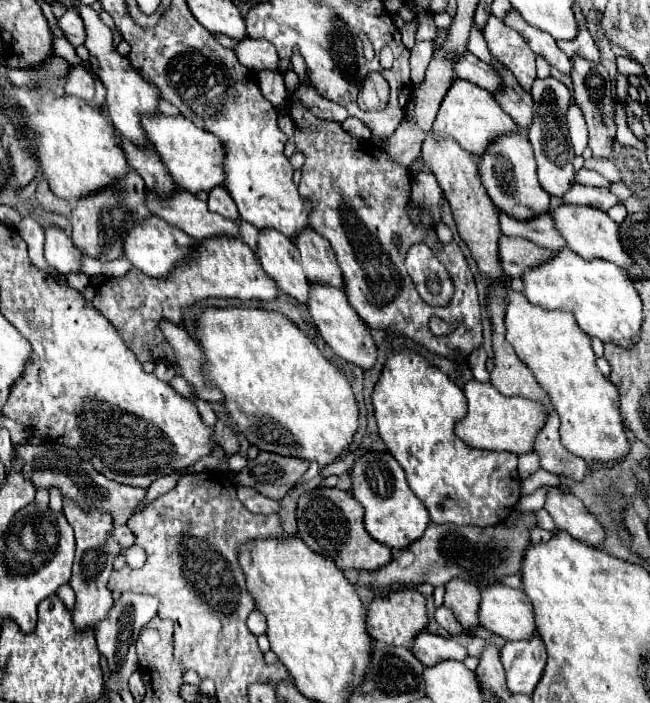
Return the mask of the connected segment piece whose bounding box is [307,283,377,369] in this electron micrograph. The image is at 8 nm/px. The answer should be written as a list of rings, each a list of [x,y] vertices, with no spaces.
[[[309,283],[309,301],[307,311],[313,317],[319,335],[327,341],[327,345],[345,361],[359,365],[363,369],[373,367],[377,357],[377,347],[369,335],[369,327],[361,321],[361,317],[353,311],[353,307],[347,303],[347,297],[341,289],[321,283]]]

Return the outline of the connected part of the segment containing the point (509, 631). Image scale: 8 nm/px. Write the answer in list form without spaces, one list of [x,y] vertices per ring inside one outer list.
[[[505,585],[481,589],[477,617],[487,631],[503,637],[505,641],[519,641],[535,635],[533,609],[521,589]]]

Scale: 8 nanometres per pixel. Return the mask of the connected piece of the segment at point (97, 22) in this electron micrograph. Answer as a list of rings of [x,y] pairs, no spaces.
[[[75,5],[73,7],[79,17],[83,19],[83,25],[85,25],[85,31],[87,31],[87,39],[85,39],[85,47],[89,49],[91,53],[91,59],[89,59],[89,65],[91,65],[91,71],[99,77],[99,81],[105,85],[107,89],[107,99],[105,99],[105,105],[107,105],[107,111],[109,111],[109,117],[111,117],[111,123],[115,125],[117,133],[127,137],[129,141],[133,141],[135,145],[147,145],[147,137],[145,137],[145,131],[141,129],[141,123],[139,123],[139,115],[141,113],[155,113],[157,111],[157,89],[153,85],[149,85],[147,81],[143,81],[135,69],[131,67],[129,59],[119,55],[115,51],[115,45],[113,45],[113,37],[111,37],[111,29],[99,19],[99,15],[89,7],[89,5]]]

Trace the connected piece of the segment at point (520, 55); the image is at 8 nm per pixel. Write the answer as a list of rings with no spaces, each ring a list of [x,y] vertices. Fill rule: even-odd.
[[[489,15],[487,23],[483,27],[483,35],[485,35],[491,55],[497,61],[501,61],[507,69],[513,71],[513,75],[517,77],[523,91],[531,91],[531,85],[537,79],[535,53],[531,53],[525,39],[517,31],[509,29],[495,15]]]

